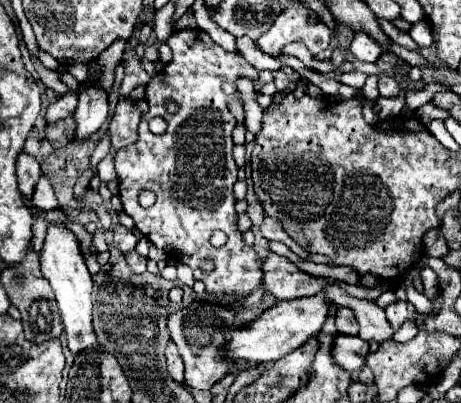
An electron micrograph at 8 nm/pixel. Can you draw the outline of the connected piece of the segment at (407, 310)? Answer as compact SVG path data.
M397 302L397 304L391 304L385 308L385 314L387 314L387 322L391 324L393 330L399 330L399 326L407 320L407 318L417 318L417 310L409 304L409 302Z

